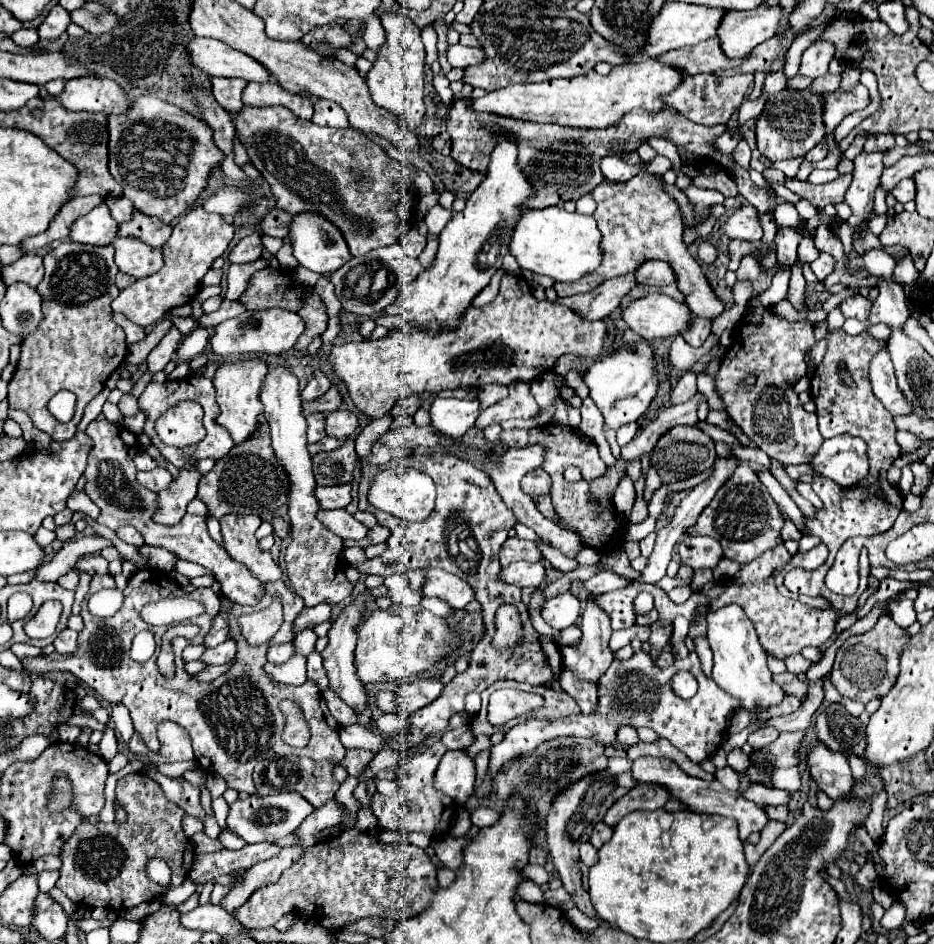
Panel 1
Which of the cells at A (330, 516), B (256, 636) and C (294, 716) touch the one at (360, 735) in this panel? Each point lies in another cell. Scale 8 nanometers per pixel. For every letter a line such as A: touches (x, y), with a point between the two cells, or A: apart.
A: apart
B: touches (340, 739)
C: apart

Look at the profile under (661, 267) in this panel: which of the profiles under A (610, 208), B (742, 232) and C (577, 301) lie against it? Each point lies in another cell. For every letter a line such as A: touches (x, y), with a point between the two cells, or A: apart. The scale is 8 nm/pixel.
A: touches (664, 261)
B: apart
C: touches (636, 277)

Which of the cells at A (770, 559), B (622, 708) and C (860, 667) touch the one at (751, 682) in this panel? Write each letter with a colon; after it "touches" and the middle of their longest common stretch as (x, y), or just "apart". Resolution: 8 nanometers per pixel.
A: touches (750, 621)
B: touches (725, 691)
C: apart

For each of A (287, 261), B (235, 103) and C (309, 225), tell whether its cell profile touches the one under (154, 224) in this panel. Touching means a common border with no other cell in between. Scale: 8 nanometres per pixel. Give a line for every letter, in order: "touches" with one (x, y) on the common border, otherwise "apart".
A: apart
B: apart
C: apart

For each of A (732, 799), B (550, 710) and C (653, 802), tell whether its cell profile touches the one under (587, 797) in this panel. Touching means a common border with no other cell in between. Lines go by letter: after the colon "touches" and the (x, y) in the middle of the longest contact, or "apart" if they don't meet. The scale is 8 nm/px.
A: touches (634, 776)
B: apart
C: touches (618, 799)

